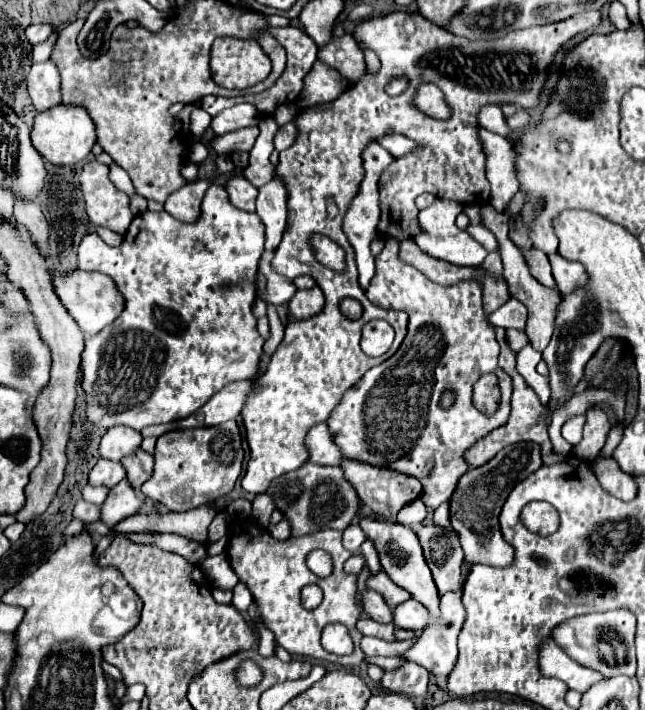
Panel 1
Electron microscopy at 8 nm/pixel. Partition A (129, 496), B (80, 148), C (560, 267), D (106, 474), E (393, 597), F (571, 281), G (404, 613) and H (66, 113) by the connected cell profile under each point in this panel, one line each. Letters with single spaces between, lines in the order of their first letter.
A
B H
C F
D
E
G

